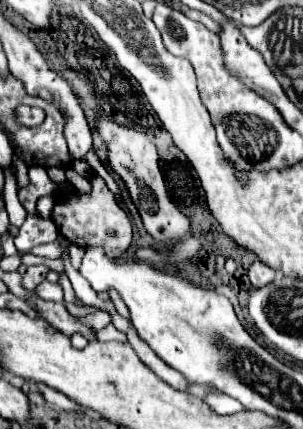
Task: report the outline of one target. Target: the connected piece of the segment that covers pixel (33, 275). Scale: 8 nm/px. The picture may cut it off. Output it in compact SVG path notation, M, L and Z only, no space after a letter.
M45 265L27 267L27 273L23 275L23 287L35 295L35 287L45 279L47 273L49 273L49 267L45 267Z

